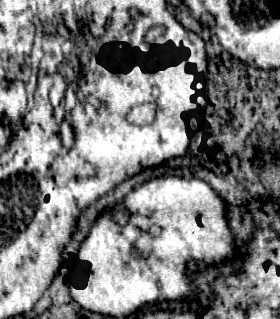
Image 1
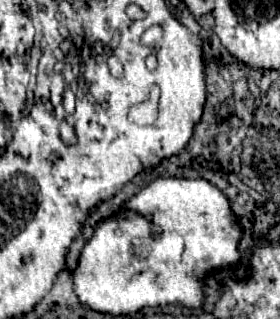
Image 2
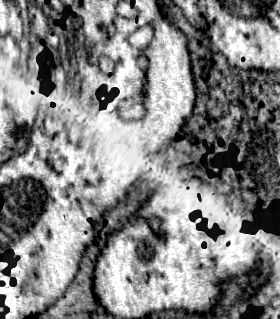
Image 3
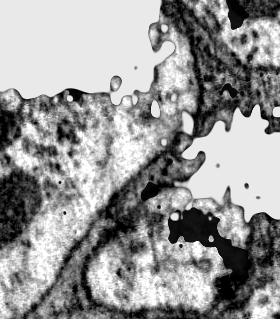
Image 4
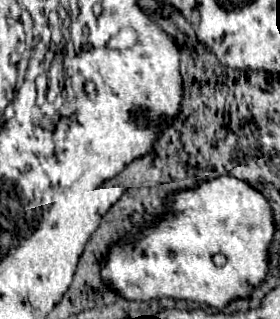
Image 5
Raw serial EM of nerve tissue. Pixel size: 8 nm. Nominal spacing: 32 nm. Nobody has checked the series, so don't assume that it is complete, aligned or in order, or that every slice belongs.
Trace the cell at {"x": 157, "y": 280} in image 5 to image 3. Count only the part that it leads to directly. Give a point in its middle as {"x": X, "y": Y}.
{"x": 189, "y": 238}

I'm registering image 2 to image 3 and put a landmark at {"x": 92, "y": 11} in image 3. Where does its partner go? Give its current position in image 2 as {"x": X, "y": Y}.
{"x": 99, "y": 14}

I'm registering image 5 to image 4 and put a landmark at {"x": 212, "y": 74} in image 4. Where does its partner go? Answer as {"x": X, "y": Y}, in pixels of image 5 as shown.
{"x": 197, "y": 73}

